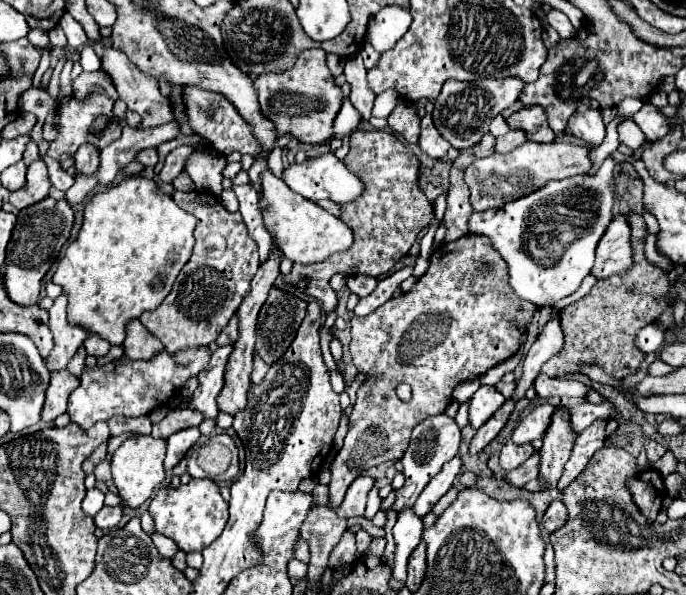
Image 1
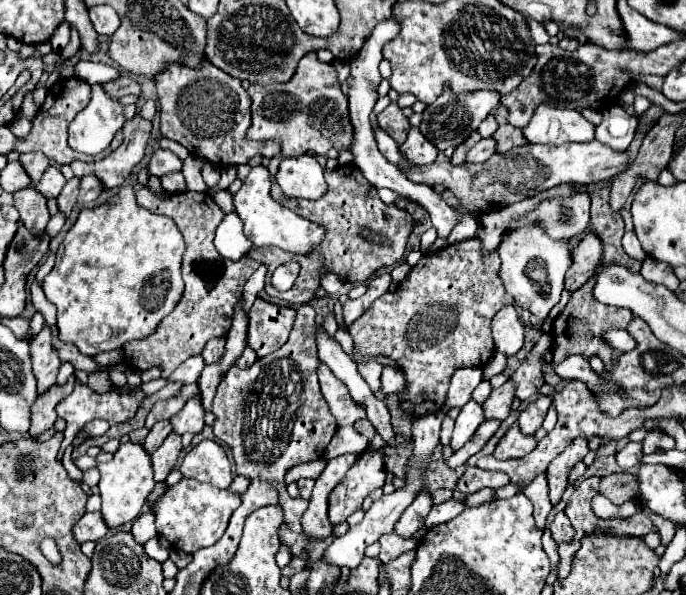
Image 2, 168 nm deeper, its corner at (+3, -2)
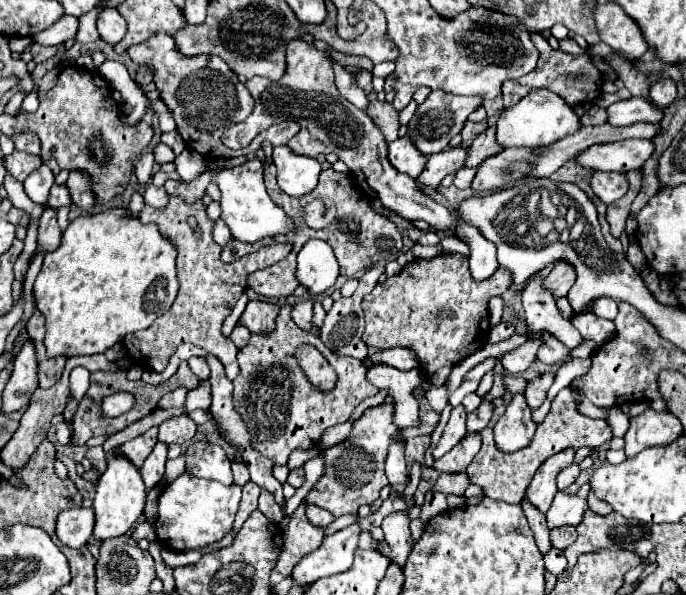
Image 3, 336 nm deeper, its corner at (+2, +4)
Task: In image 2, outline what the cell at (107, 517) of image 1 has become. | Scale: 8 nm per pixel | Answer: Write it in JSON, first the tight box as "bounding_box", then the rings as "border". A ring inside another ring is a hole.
{"bounding_box":[74,511,108,543],"border":[[[100,511],[96,513],[86,513],[76,525],[74,525],[74,537],[76,541],[80,543],[86,543],[86,541],[98,541],[106,535],[108,527],[104,523],[104,517]]]}

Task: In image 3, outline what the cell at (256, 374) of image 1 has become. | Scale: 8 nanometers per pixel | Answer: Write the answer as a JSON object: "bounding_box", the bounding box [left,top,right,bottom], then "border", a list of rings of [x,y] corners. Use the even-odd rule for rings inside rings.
{"bounding_box":[231,325,249,349],"border":[[[237,325],[235,329],[233,329],[233,333],[231,333],[231,341],[241,349],[241,347],[245,347],[245,343],[247,343],[247,339],[249,339],[249,329],[245,329],[243,325]]]}

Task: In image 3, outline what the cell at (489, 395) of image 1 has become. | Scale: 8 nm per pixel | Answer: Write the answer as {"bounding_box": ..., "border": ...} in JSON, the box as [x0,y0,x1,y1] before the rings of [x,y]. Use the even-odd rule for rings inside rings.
{"bounding_box":[433,405,467,459],"border":[[[459,405],[451,411],[451,417],[449,417],[449,421],[441,433],[441,439],[433,449],[433,459],[443,457],[447,451],[451,451],[451,447],[455,447],[467,435],[465,419],[467,419],[467,413],[465,413],[463,405]]]}

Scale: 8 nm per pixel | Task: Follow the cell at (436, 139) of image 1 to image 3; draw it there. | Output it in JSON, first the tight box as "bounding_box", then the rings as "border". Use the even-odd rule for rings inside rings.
{"bounding_box":[387,137,425,179],"border":[[[401,137],[393,143],[387,145],[389,147],[389,163],[399,171],[399,173],[405,173],[413,179],[417,179],[417,175],[421,173],[421,167],[425,167],[425,157],[415,151],[413,143],[409,141],[409,137]]]}

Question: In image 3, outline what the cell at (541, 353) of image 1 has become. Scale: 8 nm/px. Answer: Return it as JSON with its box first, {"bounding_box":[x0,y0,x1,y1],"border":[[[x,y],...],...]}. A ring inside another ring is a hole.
{"bounding_box":[467,401,493,433],"border":[[[481,401],[481,405],[467,415],[467,433],[479,433],[483,431],[493,415],[493,405],[489,401]]]}

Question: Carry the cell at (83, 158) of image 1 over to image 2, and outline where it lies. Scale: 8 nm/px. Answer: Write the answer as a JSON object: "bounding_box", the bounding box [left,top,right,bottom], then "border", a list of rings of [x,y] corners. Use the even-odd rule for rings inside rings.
{"bounding_box":[58,177,80,215],"border":[[[72,177],[72,179],[64,185],[62,193],[58,195],[58,209],[60,209],[62,213],[70,215],[74,203],[78,201],[78,193],[80,193],[80,177]]]}

